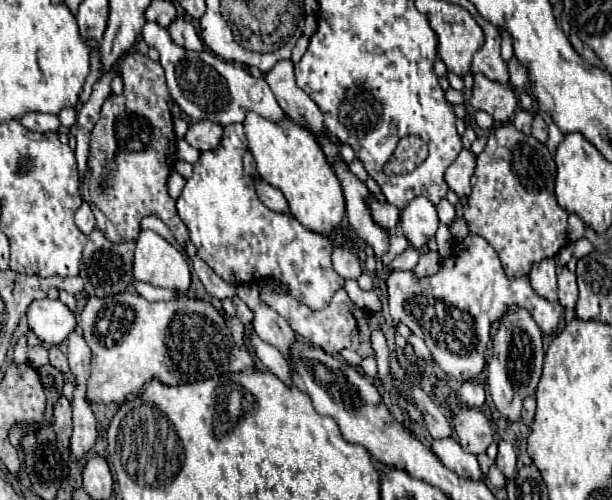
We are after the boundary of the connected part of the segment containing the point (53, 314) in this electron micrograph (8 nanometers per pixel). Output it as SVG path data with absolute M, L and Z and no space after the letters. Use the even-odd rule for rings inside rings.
M35 300L27 310L31 332L45 344L57 346L75 330L75 314L61 300Z

